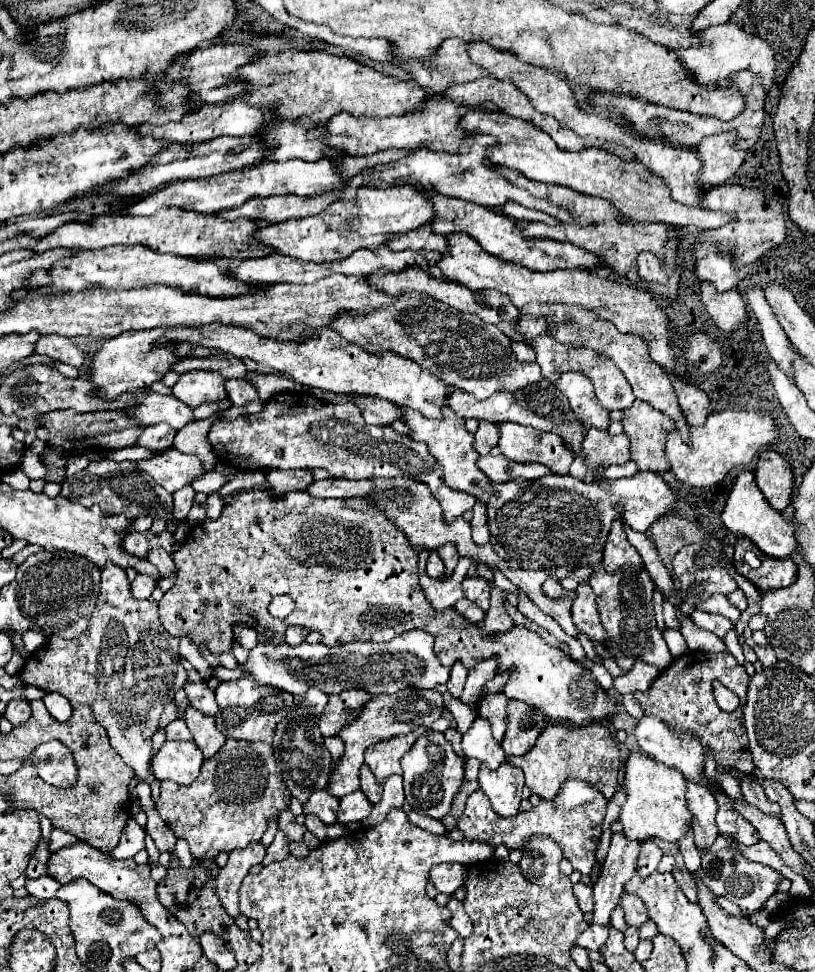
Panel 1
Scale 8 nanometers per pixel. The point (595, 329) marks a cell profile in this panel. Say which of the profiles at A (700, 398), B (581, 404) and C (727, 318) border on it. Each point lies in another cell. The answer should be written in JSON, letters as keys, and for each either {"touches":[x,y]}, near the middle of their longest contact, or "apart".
{"A":{"touches":[679,403]},"B":"apart","C":"apart"}

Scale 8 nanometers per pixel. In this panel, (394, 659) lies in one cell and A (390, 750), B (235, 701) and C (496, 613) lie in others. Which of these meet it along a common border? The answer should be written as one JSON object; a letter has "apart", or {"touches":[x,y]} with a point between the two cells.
{"A":"apart","B":{"touches":[259,684]},"C":"apart"}

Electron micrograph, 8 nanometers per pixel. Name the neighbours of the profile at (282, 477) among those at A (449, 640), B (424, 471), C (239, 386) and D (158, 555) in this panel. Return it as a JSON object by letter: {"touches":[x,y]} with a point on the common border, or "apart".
{"A":{"touches":[285,491]},"B":{"touches":[287,469]},"C":"apart","D":"apart"}

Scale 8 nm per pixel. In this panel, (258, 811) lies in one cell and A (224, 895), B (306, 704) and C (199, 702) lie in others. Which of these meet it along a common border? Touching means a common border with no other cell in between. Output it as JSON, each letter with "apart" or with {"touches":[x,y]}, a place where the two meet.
{"A":{"touches":[245,847]},"B":{"touches":[280,771]},"C":"apart"}

